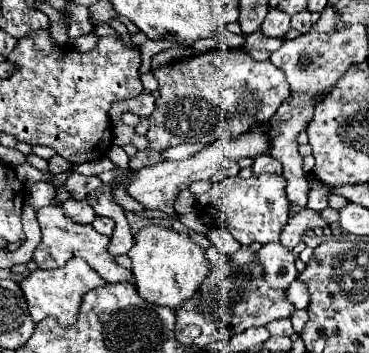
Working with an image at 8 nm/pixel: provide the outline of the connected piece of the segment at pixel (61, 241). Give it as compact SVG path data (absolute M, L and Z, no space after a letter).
M50 205L38 211L38 223L42 229L42 241L34 251L34 261L38 263L40 269L56 269L56 267L64 267L64 263L72 257L82 257L84 261L88 261L88 265L106 281L106 283L118 283L118 281L126 281L126 283L134 283L134 275L130 269L122 267L116 263L116 257L110 257L110 251L106 249L106 245L110 245L110 237L102 237L102 233L98 233L92 225L76 225L74 221L70 221L60 205Z

